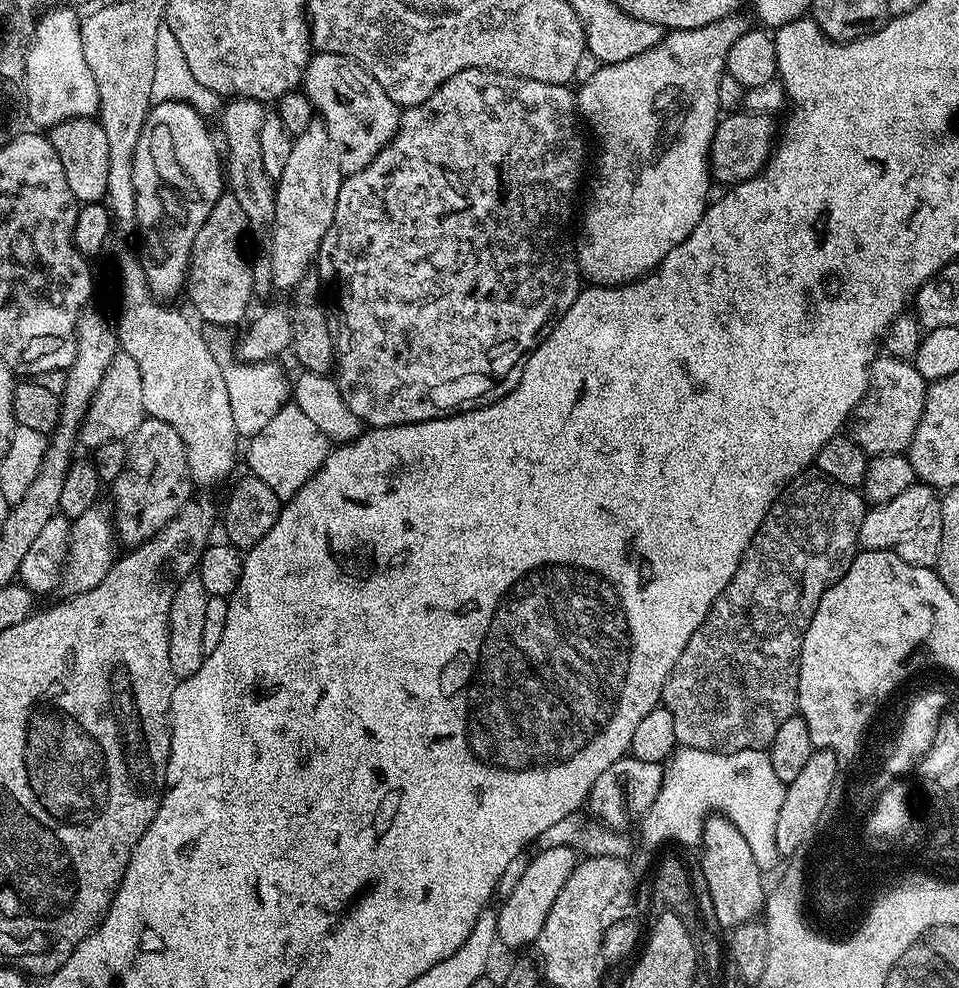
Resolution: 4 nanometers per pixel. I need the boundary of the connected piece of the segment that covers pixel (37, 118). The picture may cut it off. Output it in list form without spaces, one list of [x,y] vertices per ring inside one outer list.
[[[52,8],[48,13],[41,15],[36,21],[36,31],[28,45],[26,54],[26,70],[24,71],[24,99],[26,101],[26,116],[41,129],[50,130],[55,124],[61,124],[74,118],[83,116],[92,118],[99,113],[100,98],[98,96],[98,82],[86,62],[86,54],[82,46],[80,33],[81,17],[76,16],[72,8]]]

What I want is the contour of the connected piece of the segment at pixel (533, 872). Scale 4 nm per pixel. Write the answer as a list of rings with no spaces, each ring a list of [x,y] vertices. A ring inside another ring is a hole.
[[[560,847],[545,852],[536,852],[526,866],[526,874],[514,886],[514,891],[503,897],[501,907],[497,911],[497,934],[501,945],[508,948],[524,948],[535,945],[542,926],[546,926],[546,914],[550,914],[550,906],[554,906],[554,898],[558,898],[558,890],[566,886],[566,878],[576,868],[578,852],[575,847]]]

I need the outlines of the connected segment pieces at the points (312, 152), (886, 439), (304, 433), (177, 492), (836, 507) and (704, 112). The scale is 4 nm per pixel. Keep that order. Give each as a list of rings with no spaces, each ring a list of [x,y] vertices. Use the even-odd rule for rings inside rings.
[[[313,119],[311,126],[302,134],[298,134],[292,141],[290,159],[282,169],[280,179],[275,181],[276,201],[274,202],[274,222],[270,229],[272,241],[266,244],[266,251],[270,254],[270,268],[274,274],[273,289],[288,288],[295,290],[298,282],[313,267],[312,259],[316,251],[321,251],[326,234],[334,222],[334,210],[338,206],[338,190],[342,183],[340,167],[336,165],[332,155],[332,143],[324,129],[324,121]]]
[[[877,355],[868,370],[868,389],[850,417],[850,435],[869,457],[894,456],[908,451],[914,430],[924,413],[928,384],[915,363],[899,356]]]
[[[294,402],[283,404],[263,430],[248,441],[248,468],[253,476],[262,478],[270,490],[281,498],[290,498],[322,466],[330,451],[330,442]]]
[[[151,418],[141,419],[138,430],[127,441],[128,460],[124,464],[122,474],[118,474],[116,480],[111,481],[112,500],[116,503],[116,512],[114,511],[114,528],[118,533],[118,540],[121,545],[135,546],[145,544],[166,522],[170,522],[182,510],[182,506],[189,503],[194,483],[187,468],[187,450],[178,436],[177,430],[166,422],[154,420]]]
[[[801,474],[790,481],[781,492],[780,496],[770,506],[762,526],[754,534],[750,546],[742,554],[742,562],[738,562],[738,570],[734,578],[722,590],[722,594],[712,603],[712,609],[706,614],[702,626],[694,630],[690,642],[686,642],[686,650],[674,662],[674,670],[670,670],[670,678],[666,678],[666,686],[662,697],[662,707],[674,714],[674,738],[681,748],[693,748],[694,750],[706,750],[707,752],[737,752],[738,750],[767,749],[771,745],[774,734],[778,734],[778,726],[786,722],[786,718],[797,715],[796,699],[798,698],[798,674],[800,673],[800,651],[802,650],[802,638],[810,626],[810,618],[814,618],[814,610],[826,594],[826,590],[846,570],[850,570],[850,562],[855,558],[860,539],[858,530],[862,526],[862,518],[866,511],[866,501],[855,488],[847,488],[841,484],[835,484],[833,480],[827,480],[819,474]]]
[[[737,14],[730,18],[721,18],[718,22],[710,22],[710,26],[698,26],[698,30],[671,30],[665,31],[663,38],[650,50],[638,54],[634,58],[626,58],[626,62],[614,62],[613,64],[600,64],[596,72],[589,80],[583,81],[575,89],[576,107],[583,123],[592,127],[596,135],[596,144],[600,147],[600,157],[596,160],[596,177],[592,180],[592,193],[588,196],[588,205],[584,208],[584,225],[578,228],[576,245],[576,260],[580,263],[580,275],[585,281],[596,286],[619,286],[628,284],[632,280],[638,280],[647,276],[652,269],[657,268],[689,234],[694,230],[696,223],[704,216],[704,209],[708,206],[707,190],[710,187],[710,165],[708,151],[714,138],[714,130],[718,123],[718,117],[722,109],[718,102],[718,82],[726,75],[728,51],[742,34],[750,31],[750,24],[744,14]]]

